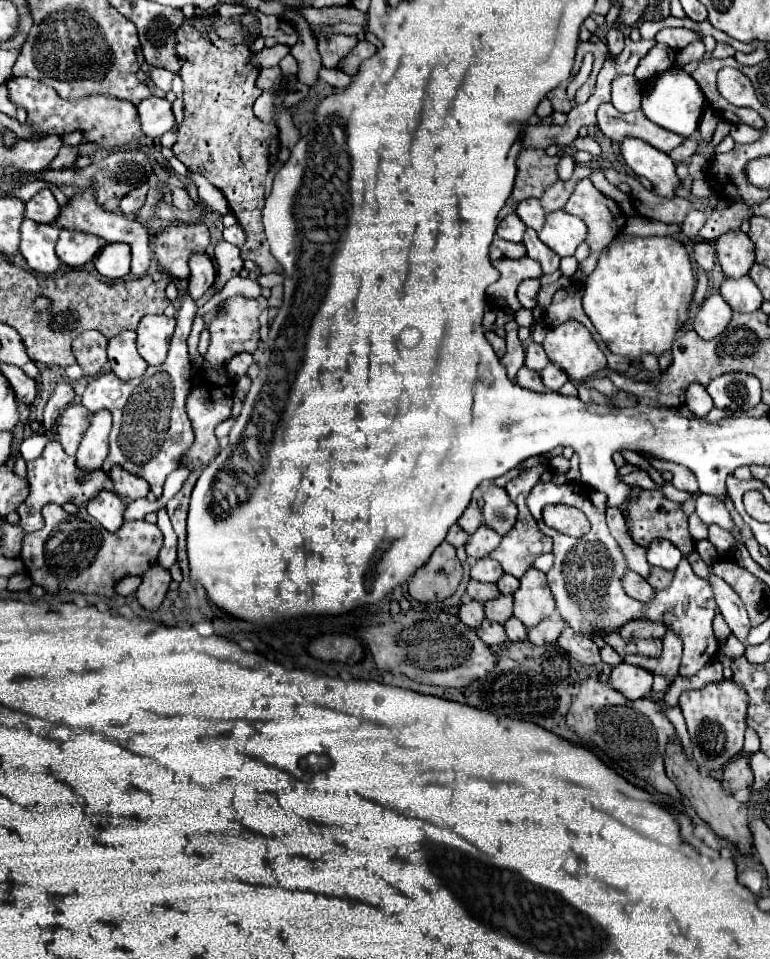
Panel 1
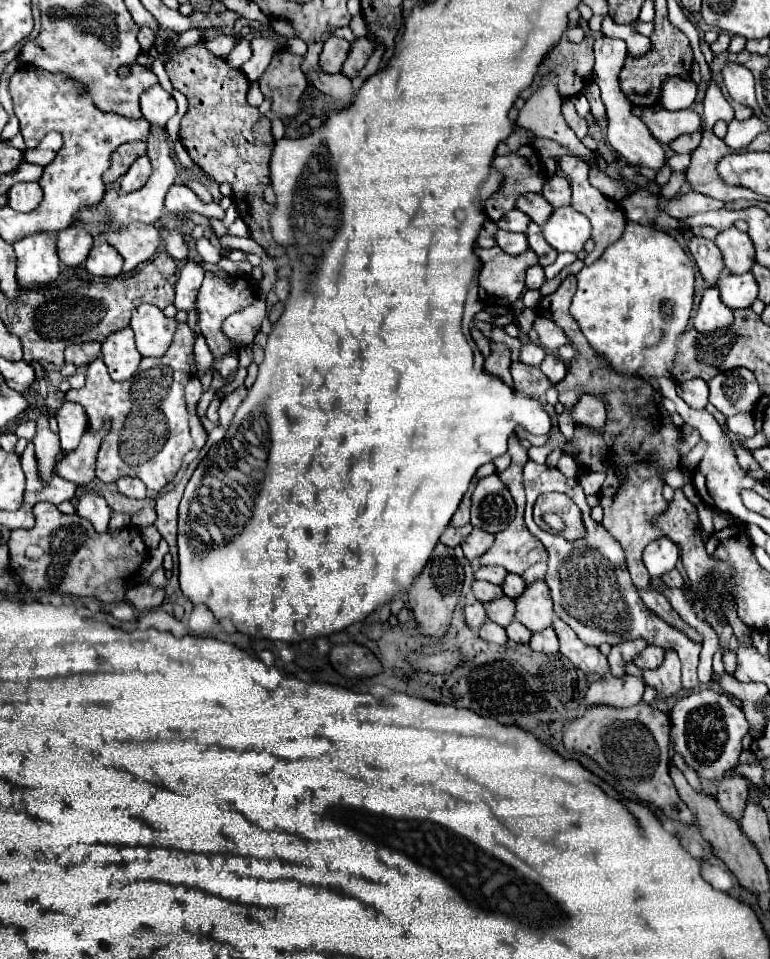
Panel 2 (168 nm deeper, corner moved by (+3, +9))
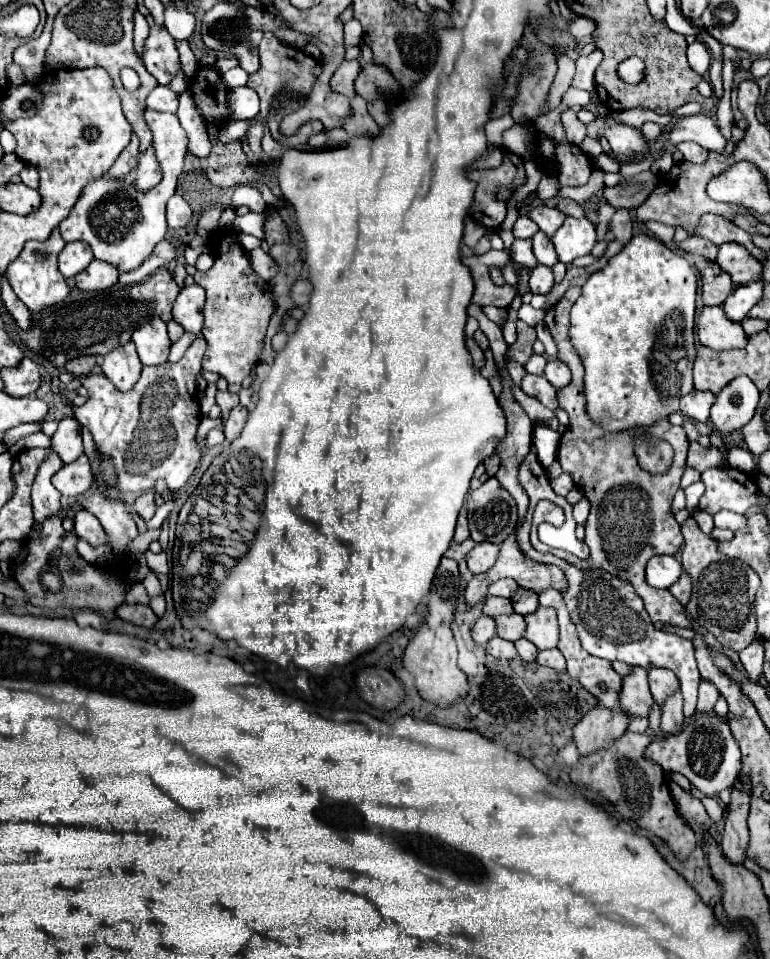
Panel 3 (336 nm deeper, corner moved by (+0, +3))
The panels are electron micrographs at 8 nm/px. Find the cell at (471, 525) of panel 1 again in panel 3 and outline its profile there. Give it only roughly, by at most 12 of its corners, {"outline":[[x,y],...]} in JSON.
{"outline":[[463,508],[457,518],[453,542],[469,538],[467,510]]}

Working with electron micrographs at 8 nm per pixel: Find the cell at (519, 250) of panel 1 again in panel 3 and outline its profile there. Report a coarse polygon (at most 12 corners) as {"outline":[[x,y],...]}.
{"outline":[[515,240],[511,260],[527,270],[537,266],[531,240]]}

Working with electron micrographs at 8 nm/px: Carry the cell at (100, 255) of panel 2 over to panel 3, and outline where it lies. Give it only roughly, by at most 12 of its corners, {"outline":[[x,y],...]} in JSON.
{"outline":[[93,260],[75,284],[83,292],[117,284],[117,268]]}

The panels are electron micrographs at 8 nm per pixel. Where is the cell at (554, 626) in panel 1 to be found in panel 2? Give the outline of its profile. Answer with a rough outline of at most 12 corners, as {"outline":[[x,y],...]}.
{"outline":[[552,626],[532,634],[530,648],[556,654],[558,638]]}

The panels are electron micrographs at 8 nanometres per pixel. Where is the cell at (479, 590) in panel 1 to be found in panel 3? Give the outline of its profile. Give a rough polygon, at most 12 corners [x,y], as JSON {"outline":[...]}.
{"outline":[[487,596],[483,604],[485,616],[511,614],[513,606],[507,598]]}

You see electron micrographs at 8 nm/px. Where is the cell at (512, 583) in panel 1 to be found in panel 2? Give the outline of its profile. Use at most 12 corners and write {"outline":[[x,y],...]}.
{"outline":[[508,574],[502,582],[504,594],[520,596],[526,588],[520,576]]}

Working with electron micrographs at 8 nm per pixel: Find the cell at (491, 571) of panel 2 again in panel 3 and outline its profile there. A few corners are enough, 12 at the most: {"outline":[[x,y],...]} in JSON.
{"outline":[[509,578],[489,586],[489,594],[511,598],[519,584]]}

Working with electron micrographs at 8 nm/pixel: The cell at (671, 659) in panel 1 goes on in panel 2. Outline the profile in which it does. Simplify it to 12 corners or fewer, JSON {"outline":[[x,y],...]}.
{"outline":[[666,650],[656,670],[642,670],[658,698],[676,694],[680,684],[680,660]]}

